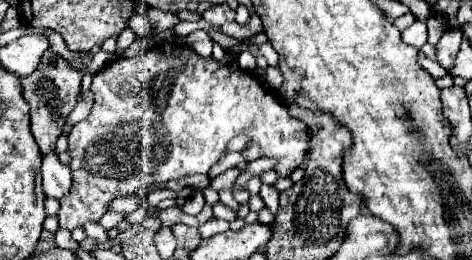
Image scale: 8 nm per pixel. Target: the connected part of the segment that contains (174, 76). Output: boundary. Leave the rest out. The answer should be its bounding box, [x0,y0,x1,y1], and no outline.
[59,47,309,229]

